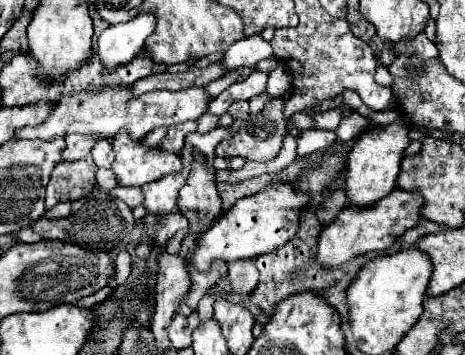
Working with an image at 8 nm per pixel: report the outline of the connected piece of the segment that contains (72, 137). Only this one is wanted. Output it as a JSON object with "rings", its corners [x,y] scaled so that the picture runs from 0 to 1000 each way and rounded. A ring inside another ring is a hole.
{"rings":[[[144,377],[144,417],[131,434],[131,451],[174,451],[217,389],[183,389],[183,377]]]}

